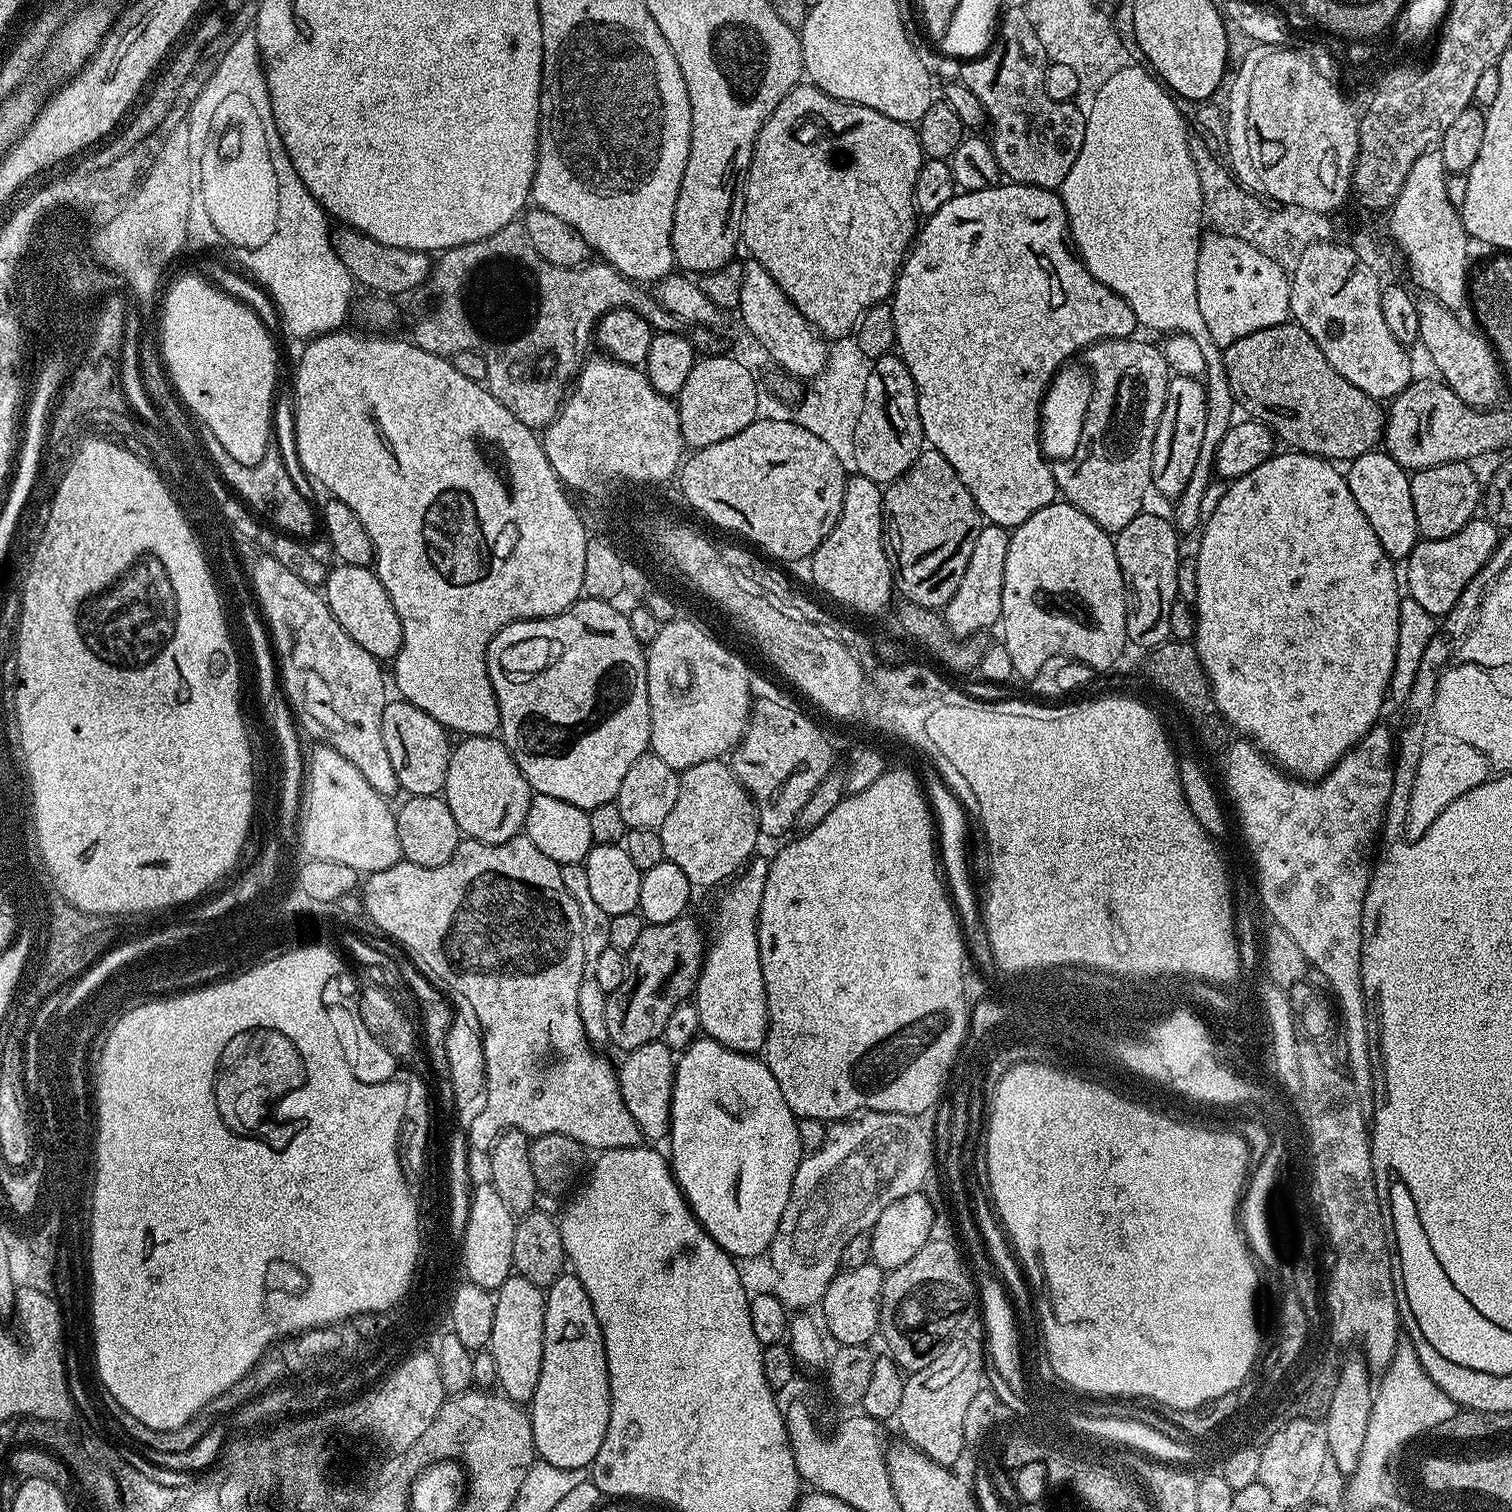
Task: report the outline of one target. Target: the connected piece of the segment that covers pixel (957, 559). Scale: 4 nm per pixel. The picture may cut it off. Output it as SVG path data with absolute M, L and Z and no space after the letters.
M928 446L896 481L883 489L886 544L894 561L894 588L910 604L943 610L954 598L966 562L986 521L954 466Z

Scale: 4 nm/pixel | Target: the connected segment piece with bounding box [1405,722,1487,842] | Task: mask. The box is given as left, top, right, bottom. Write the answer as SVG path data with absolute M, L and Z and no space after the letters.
M1434 723L1425 726L1425 740L1422 742L1421 761L1418 762L1417 774L1413 778L1410 790L1409 809L1406 813L1405 838L1411 842L1422 838L1430 826L1434 826L1434 818L1454 802L1454 798L1462 798L1466 790L1474 790L1474 786L1484 784L1485 754L1476 754L1474 748L1466 746L1446 746L1434 736Z

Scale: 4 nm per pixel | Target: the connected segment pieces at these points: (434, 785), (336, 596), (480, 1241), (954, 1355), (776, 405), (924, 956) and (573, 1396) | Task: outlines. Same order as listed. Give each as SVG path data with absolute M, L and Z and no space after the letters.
M403 698L389 699L382 710L382 742L386 742L386 754L390 754L390 766L396 775L396 783L405 788L408 796L440 796L446 782L450 755L449 733L426 710L418 710Z
M337 563L327 573L327 580L322 585L322 595L328 602L328 608L334 614L338 626L366 650L375 660L381 662L395 661L398 650L402 646L402 626L398 618L398 610L394 610L394 602L390 602L390 594L386 594L386 586L376 577L371 567L350 566Z
M491 1182L478 1183L471 1189L469 1218L466 1222L463 1244L458 1255L459 1263L464 1264L467 1283L477 1284L489 1290L499 1290L513 1275L512 1255L514 1254L514 1230L517 1217L502 1202L498 1190Z
M963 1336L949 1339L933 1355L930 1366L911 1373L905 1379L902 1406L898 1406L895 1417L900 1423L901 1434L908 1439L905 1441L911 1447L945 1466L955 1465L965 1455L963 1418L969 1403L973 1402L974 1394L980 1390L981 1369L985 1359L985 1345L972 1336Z
M854 336L839 337L829 347L826 366L813 379L812 387L806 394L796 412L791 410L766 388L758 394L757 417L761 420L784 421L793 419L803 429L810 430L834 451L838 459L846 466L854 458L854 431L861 416L862 402L865 400L866 379L869 378L871 363L866 354L858 347Z
M889 767L866 790L845 795L838 806L834 806L834 810L818 822L818 826L797 837L793 844L786 845L776 857L771 857L756 926L768 1003L768 1037L762 1049L762 1059L770 1074L778 1078L778 1086L782 1086L782 1094L790 1110L800 1120L835 1122L847 1120L863 1111L923 1117L923 1112L931 1113L939 1104L940 1097L945 1095L949 1072L968 1033L970 1002L964 996L966 941L938 867L934 817L917 773Z
M562 1274L547 1285L544 1298L542 1374L530 1405L537 1457L550 1466L588 1468L606 1438L611 1401L606 1350L594 1306L582 1282L574 1274Z

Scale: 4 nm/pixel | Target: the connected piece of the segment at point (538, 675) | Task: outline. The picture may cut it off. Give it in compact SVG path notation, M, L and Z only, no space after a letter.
M581 598L557 616L510 622L505 628L498 630L498 634L490 641L486 657L488 677L500 711L499 735L510 750L514 762L527 778L533 793L562 798L562 802L570 802L585 810L613 803L618 794L618 786L622 786L622 778L626 778L630 766L634 766L634 762L638 762L638 758L645 755L650 748L650 694L646 686L646 648L638 642L638 638L634 638L634 630L630 630L627 615L623 611L620 613L616 606L607 600Z

